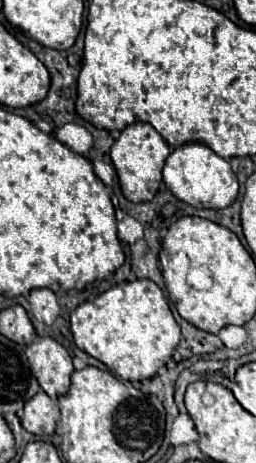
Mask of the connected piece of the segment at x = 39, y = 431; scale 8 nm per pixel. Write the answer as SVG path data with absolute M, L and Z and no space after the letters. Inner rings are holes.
M39 390L27 404L25 404L25 416L21 420L23 428L35 436L49 436L55 432L59 420L59 408L53 404L53 400Z

